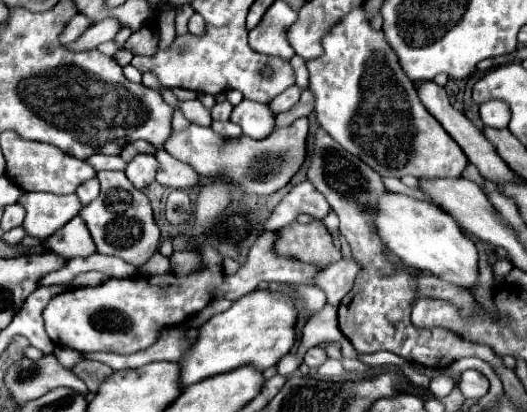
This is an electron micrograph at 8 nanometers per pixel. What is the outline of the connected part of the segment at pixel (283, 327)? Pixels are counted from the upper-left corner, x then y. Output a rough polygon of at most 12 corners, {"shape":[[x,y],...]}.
{"shape":[[255,289],[211,317],[181,383],[273,367],[297,343],[297,307]]}

